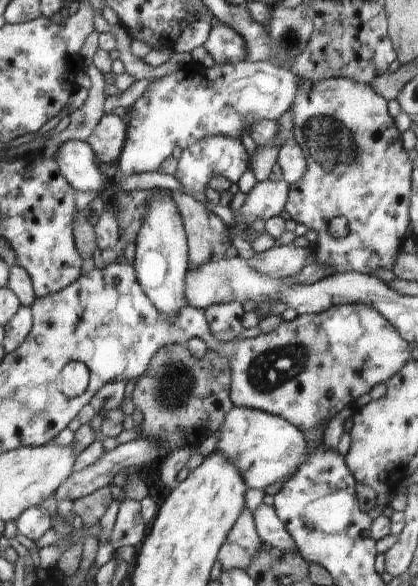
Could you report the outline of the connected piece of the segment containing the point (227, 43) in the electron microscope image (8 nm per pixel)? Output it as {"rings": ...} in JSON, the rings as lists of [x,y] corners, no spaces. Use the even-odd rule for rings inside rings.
{"rings":[[[225,23],[212,27],[204,47],[215,64],[235,64],[248,58],[248,47],[244,38]]]}

